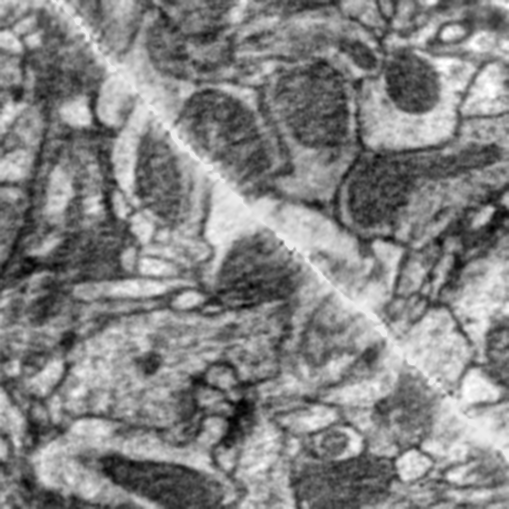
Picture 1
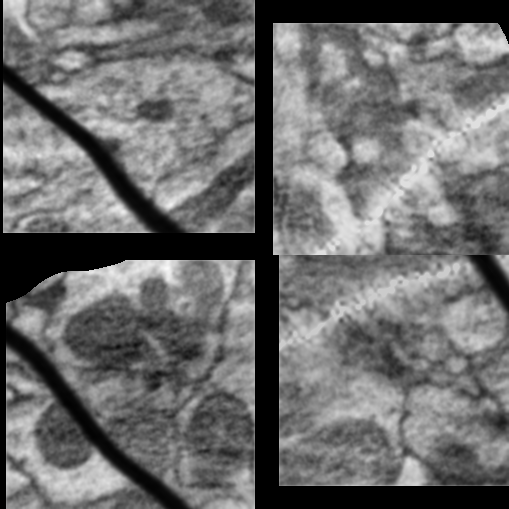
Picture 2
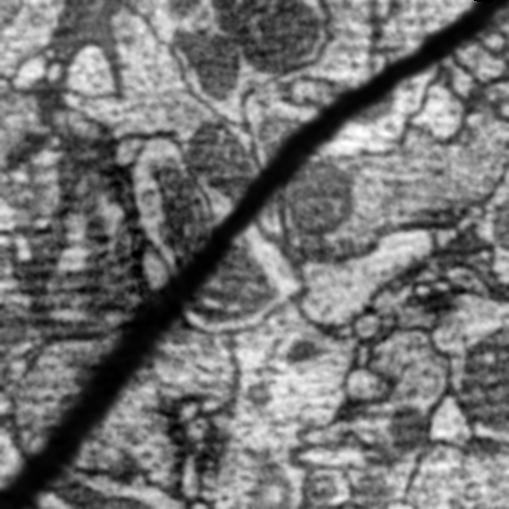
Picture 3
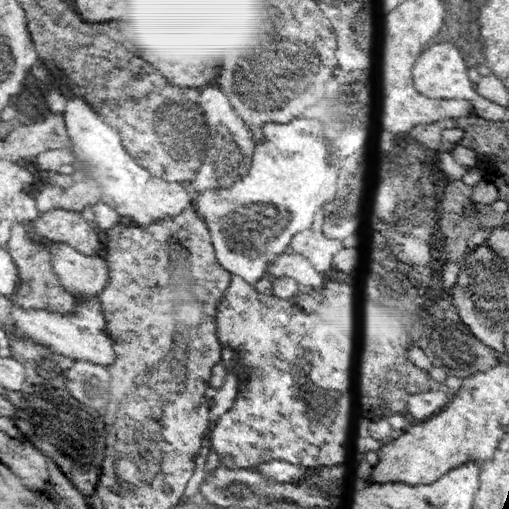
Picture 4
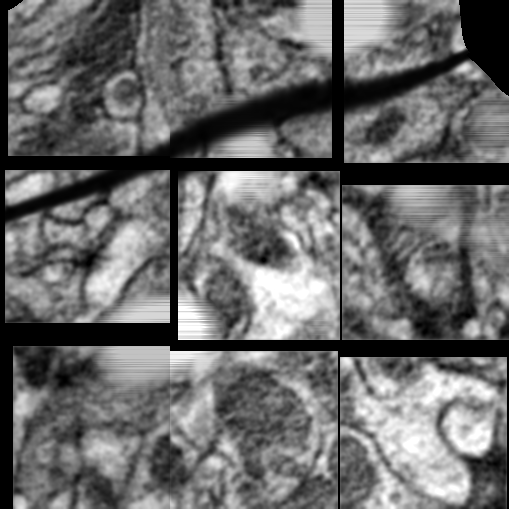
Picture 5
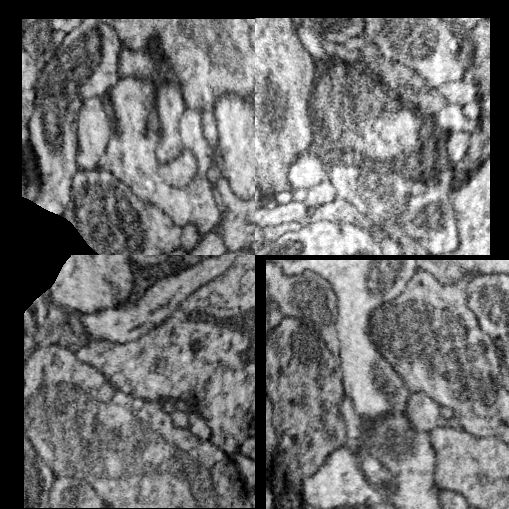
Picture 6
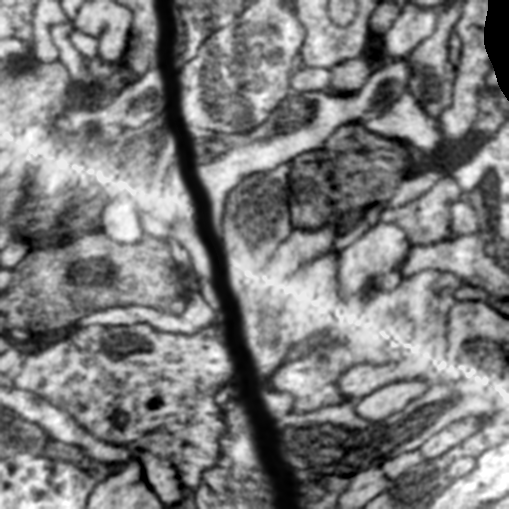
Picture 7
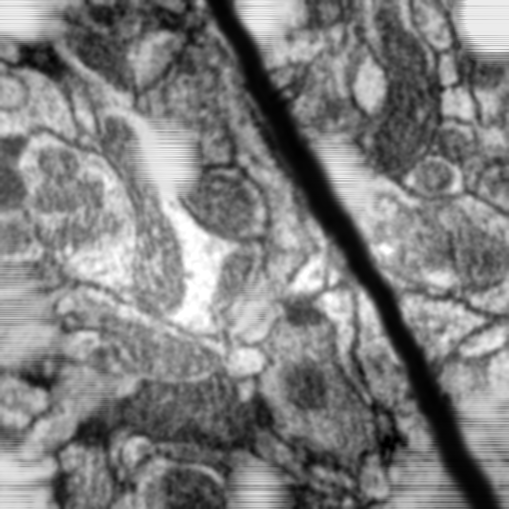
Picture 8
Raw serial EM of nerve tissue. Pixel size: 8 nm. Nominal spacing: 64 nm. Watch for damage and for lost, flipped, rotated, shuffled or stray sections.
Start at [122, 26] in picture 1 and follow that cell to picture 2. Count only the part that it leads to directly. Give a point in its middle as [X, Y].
[288, 32]

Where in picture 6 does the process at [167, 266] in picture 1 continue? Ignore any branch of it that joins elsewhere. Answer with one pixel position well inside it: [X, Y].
[306, 172]

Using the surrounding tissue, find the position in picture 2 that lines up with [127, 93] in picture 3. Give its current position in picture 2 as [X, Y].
[309, 93]

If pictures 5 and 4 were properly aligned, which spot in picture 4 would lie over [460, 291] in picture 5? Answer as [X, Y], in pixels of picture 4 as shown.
[431, 195]

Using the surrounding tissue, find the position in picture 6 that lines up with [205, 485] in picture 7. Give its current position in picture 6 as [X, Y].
[81, 366]

